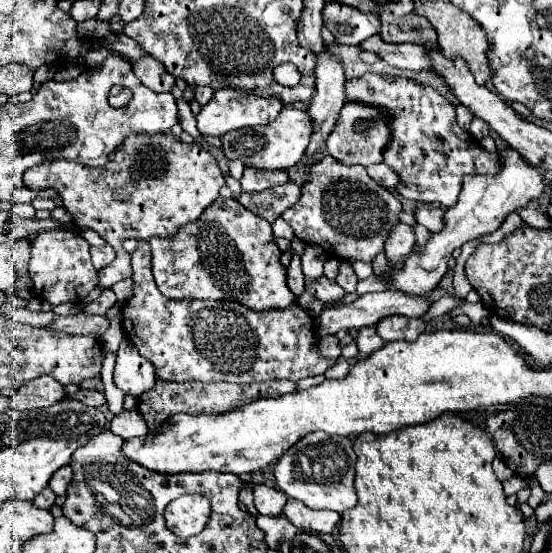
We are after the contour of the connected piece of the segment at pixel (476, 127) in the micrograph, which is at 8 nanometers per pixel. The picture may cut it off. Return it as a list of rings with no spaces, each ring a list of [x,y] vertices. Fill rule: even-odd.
[[[472,119],[472,125],[470,125],[470,135],[474,137],[474,139],[484,139],[484,137],[488,137],[490,135],[490,127],[488,127],[488,123],[484,123],[482,119]]]

